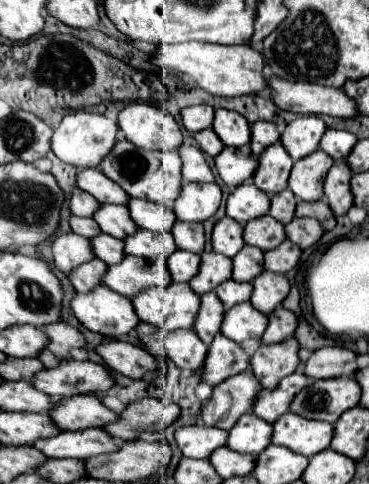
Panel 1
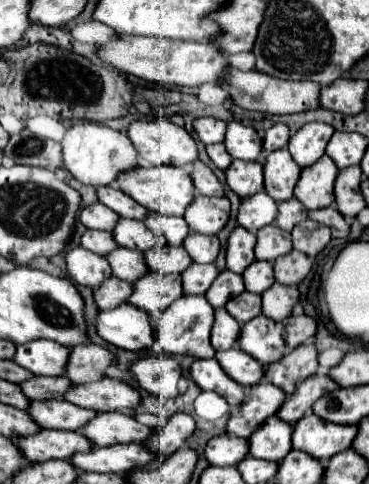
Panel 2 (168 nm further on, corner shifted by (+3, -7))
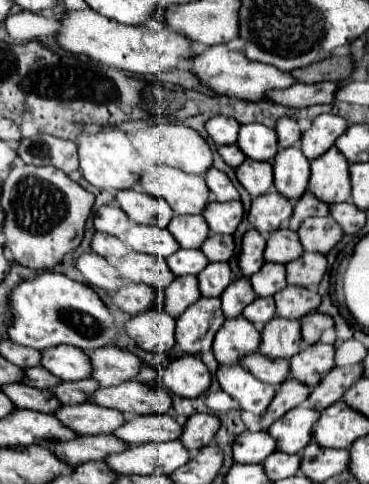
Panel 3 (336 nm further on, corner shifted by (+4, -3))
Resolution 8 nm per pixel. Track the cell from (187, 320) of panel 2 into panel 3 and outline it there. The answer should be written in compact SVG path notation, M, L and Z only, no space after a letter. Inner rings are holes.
M201 297L177 319L177 347L189 355L201 355L211 351L213 337L223 325L225 317L221 313L221 301Z

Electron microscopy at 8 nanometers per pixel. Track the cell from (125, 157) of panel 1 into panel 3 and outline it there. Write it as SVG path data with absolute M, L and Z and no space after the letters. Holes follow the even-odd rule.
M155 167L139 181L147 193L163 197L175 215L203 213L209 203L209 187L203 175L189 175L173 167Z

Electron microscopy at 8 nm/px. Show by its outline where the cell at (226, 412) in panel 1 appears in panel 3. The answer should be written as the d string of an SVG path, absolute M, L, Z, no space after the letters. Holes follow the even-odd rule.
M289 377L289 379L281 385L281 389L277 391L273 403L269 405L269 411L261 417L263 427L269 427L269 425L275 423L279 417L283 417L289 409L293 409L293 407L301 405L303 401L307 401L309 391L311 391L311 389L309 389L305 383L297 381L295 377Z

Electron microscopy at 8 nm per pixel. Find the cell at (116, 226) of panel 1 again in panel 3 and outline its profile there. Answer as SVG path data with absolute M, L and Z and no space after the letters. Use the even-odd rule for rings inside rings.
M133 225L125 235L125 241L133 251L151 253L163 259L167 259L169 255L181 249L181 245L175 241L175 237L167 229L149 227L149 225Z

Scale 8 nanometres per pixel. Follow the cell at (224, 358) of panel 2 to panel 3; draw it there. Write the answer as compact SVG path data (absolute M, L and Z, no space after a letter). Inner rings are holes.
M259 353L245 357L241 365L247 367L253 375L257 375L257 379L273 387L279 387L289 377L289 359L271 359Z

